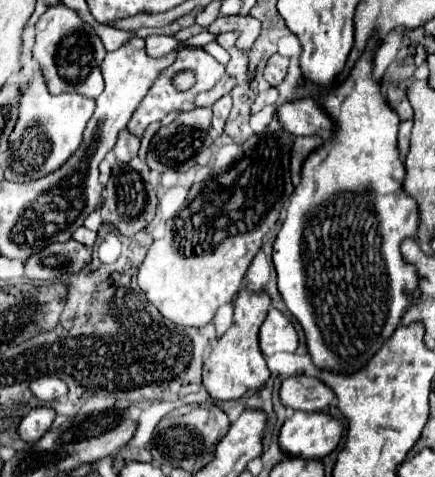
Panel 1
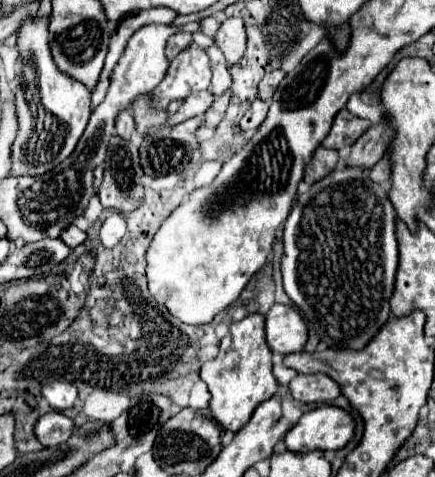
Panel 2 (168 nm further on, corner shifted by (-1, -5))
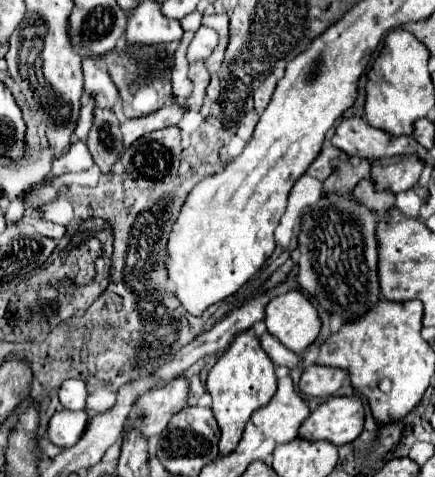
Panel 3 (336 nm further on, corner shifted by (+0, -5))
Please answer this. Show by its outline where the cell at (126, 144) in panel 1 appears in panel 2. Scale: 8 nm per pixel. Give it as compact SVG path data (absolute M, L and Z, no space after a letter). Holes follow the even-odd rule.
M125 110L117 116L117 122L115 122L115 130L121 138L125 140L131 140L131 134L135 130L135 120L133 120L133 112L131 110Z

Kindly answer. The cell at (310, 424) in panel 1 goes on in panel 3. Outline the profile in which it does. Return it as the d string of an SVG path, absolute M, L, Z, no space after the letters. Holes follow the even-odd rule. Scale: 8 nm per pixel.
M332 396L322 402L300 426L298 436L304 440L330 440L336 446L354 442L364 426L364 406L358 396Z

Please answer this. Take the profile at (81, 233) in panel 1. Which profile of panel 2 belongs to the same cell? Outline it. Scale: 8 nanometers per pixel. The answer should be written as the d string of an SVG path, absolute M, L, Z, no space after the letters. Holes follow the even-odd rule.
M69 226L65 232L63 232L63 238L61 238L69 248L77 248L79 244L83 244L87 240L87 232L79 230L77 226Z

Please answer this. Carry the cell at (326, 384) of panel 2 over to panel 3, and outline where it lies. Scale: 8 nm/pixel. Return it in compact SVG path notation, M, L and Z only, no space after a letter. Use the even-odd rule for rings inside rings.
M306 366L300 378L300 390L308 396L332 396L338 392L342 382L346 380L348 372L344 368L330 368L330 366Z

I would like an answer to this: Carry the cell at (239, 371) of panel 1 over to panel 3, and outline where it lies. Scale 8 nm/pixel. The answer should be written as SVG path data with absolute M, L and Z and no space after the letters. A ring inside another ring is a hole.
M246 330L232 340L232 344L224 352L224 356L210 370L206 388L212 394L212 400L214 400L212 410L218 420L218 426L222 430L220 444L218 444L220 456L226 456L238 446L238 442L242 438L242 430L244 430L246 422L250 420L252 412L256 412L258 408L264 408L276 392L274 364L264 354L254 330Z

